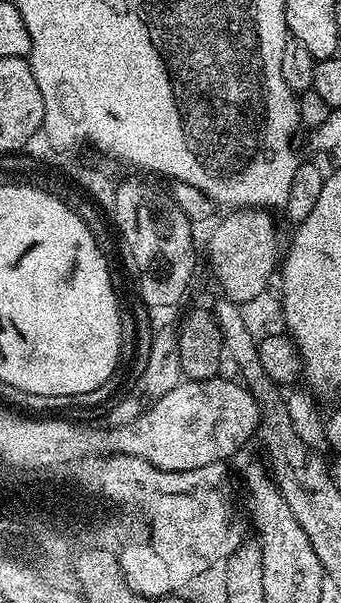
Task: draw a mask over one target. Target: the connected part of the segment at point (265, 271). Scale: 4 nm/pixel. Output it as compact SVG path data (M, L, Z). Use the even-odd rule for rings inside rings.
M245 207L232 210L211 231L211 240L207 243L207 259L211 262L211 271L215 274L217 282L223 286L222 298L229 299L235 304L242 304L256 297L272 282L271 274L276 274L277 260L281 255L281 243L279 247L279 235L275 232L275 219L270 210L257 207Z

